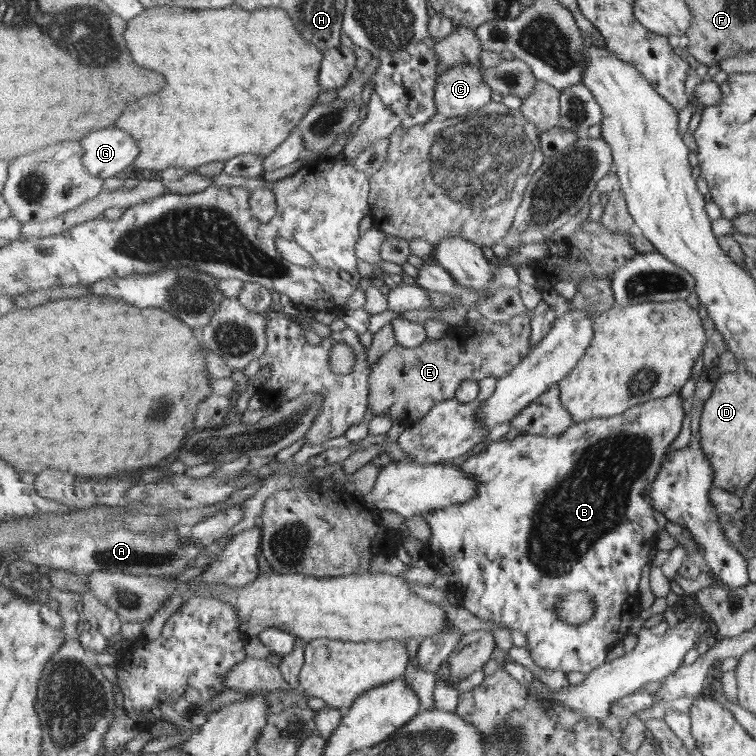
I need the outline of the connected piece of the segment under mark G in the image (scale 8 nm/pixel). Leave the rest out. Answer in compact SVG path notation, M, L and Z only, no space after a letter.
M105 128L83 140L83 163L91 174L101 178L131 174L133 162L141 154L137 139L125 130Z

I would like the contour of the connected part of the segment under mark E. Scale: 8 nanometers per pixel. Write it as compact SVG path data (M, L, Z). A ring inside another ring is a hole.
M533 310L527 314L513 316L504 324L492 324L483 316L480 320L467 319L465 325L448 330L444 338L425 340L419 348L405 348L395 346L391 352L381 356L381 360L374 364L369 375L369 411L373 416L389 416L393 421L415 422L422 420L437 403L455 399L456 390L467 379L480 383L487 377L503 378L507 376L532 349L531 335Z

